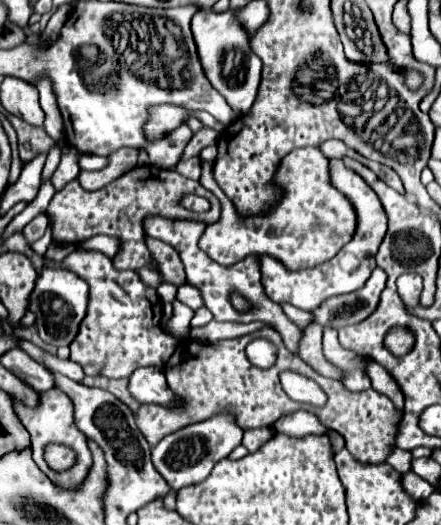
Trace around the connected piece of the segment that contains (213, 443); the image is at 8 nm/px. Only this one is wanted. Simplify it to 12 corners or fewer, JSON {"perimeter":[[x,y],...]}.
{"perimeter":[[231,412],[151,448],[171,490],[203,482],[241,444]]}

